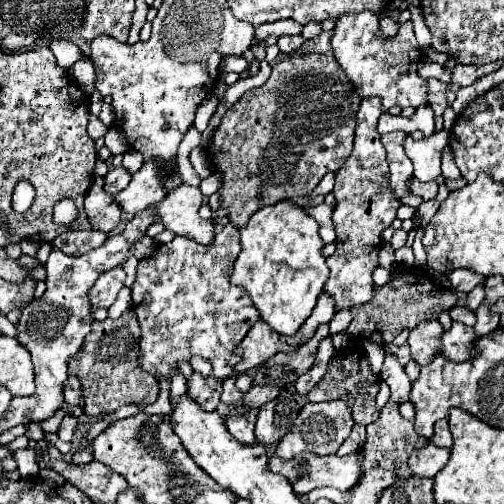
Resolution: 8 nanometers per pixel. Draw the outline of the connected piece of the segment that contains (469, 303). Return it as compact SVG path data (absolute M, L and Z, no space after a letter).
M481 285L481 287L475 287L473 291L469 291L469 293L467 293L467 297L465 297L465 307L469 307L471 311L475 311L475 309L481 305L483 297L485 297L483 285Z

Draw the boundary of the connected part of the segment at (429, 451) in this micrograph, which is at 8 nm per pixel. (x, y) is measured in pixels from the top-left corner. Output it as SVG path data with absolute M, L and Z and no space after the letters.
M429 443L427 447L423 449L417 449L409 455L409 471L417 477L435 477L443 467L445 463L449 461L449 449L441 449L433 443Z

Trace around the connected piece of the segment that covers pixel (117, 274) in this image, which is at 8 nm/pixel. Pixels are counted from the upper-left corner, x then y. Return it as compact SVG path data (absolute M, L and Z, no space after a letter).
M115 267L113 271L105 271L97 281L95 285L91 287L89 291L89 299L91 299L91 305L97 307L109 307L115 299L117 299L117 293L121 291L123 287L123 281L125 281L125 271L121 267Z

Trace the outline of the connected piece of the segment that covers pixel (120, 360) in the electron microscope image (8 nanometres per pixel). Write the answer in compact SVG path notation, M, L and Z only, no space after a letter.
M127 309L115 321L105 319L97 323L99 327L93 327L81 351L69 361L69 375L75 375L85 391L85 411L89 415L105 415L117 411L125 403L155 403L159 397L159 383L153 375L145 375L145 371L137 367L139 323L133 309Z

